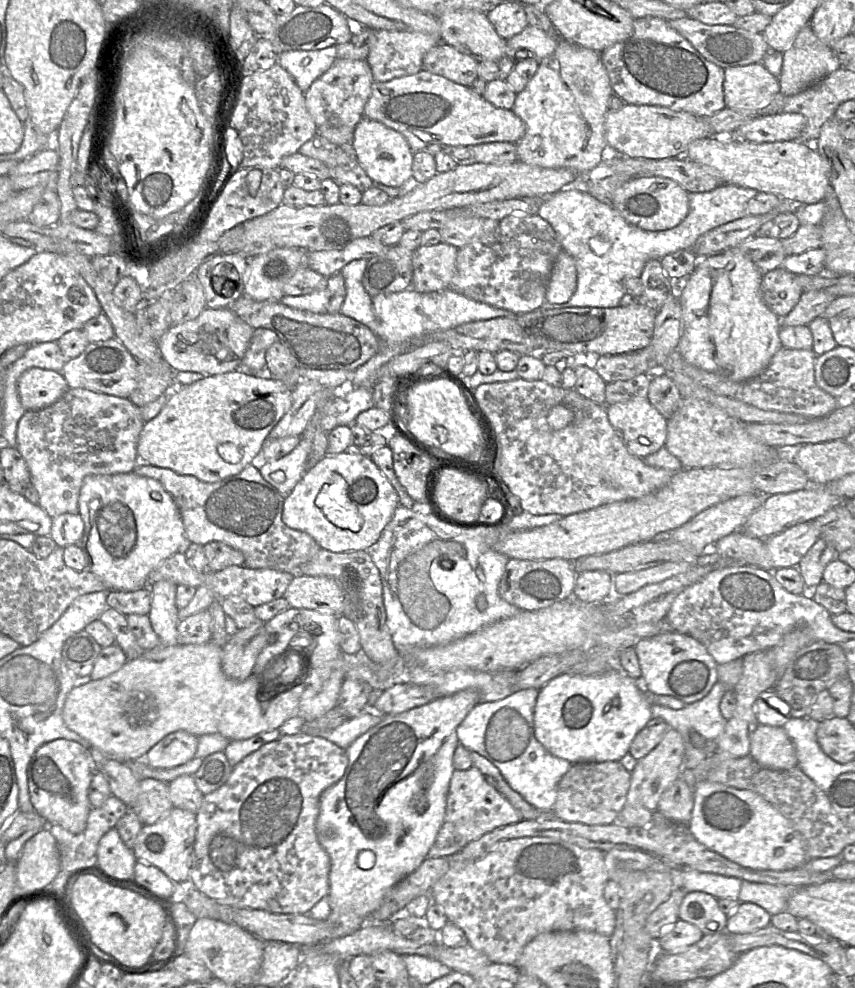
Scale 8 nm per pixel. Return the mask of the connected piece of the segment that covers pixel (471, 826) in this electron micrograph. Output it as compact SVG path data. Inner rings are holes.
M471 766L467 770L453 771L447 795L445 820L453 823L457 843L464 847L498 827L525 819L502 794L486 781L478 768Z

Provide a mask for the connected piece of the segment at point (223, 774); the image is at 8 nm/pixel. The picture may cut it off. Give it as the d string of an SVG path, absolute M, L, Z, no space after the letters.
M216 752L203 759L200 768L192 777L198 789L207 795L224 785L232 770L233 767L224 752Z

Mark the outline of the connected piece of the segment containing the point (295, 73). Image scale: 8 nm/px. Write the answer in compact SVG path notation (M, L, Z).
M332 46L321 50L283 52L277 63L293 77L305 93L336 60L336 46Z

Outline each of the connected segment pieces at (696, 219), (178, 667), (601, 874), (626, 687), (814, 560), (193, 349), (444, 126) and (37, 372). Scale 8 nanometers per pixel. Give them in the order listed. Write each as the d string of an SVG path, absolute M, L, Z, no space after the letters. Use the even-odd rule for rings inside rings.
M722 184L707 192L689 192L689 212L686 218L677 226L663 231L647 231L627 222L611 204L604 203L585 190L565 187L539 202L538 215L546 220L556 232L563 250L570 254L577 268L577 288L569 301L562 304L548 303L543 309L564 309L570 307L614 308L620 306L625 290L622 281L625 278L639 278L646 263L650 260L661 260L667 254L682 249L691 250L696 240L707 231L740 219L748 215L746 205L759 191L731 184Z
M209 641L199 645L175 645L175 646L158 646L152 650L144 651L135 658L128 658L126 663L117 672L109 675L108 677L99 680L80 680L79 683L68 694L64 709L63 718L67 727L80 735L92 747L99 759L114 759L120 762L127 762L133 760L144 760L147 752L157 744L166 735L178 731L184 730L190 734L200 737L205 734L221 734L230 741L244 740L251 738L261 732L271 731L279 729L287 721L295 719L298 712L298 705L300 701L302 684L290 688L288 691L281 692L279 696L270 700L269 702L261 702L258 700L259 678L256 675L251 674L244 681L235 681L228 678L222 670L223 648Z
M521 837L499 842L488 854L480 859L467 864L454 865L434 884L429 895L432 901L443 909L448 921L463 930L470 946L483 952L490 959L491 963L515 966L526 944L541 933L590 931L610 937L615 928L616 913L604 899L604 888L609 880L610 877L605 864L605 852L600 849L581 848L575 844L551 837Z
M608 671L592 676L563 673L553 678L539 690L533 717L536 739L552 755L574 764L619 761L629 751L636 734L652 718L652 713L641 681L617 671Z
M818 539L798 564L807 591L822 583L825 567L837 557L836 550L823 539Z
M205 308L195 319L171 326L157 341L163 359L176 372L191 371L213 376L236 371L250 344L254 328L230 308Z
M423 69L387 82L374 82L363 114L401 133L414 153L434 143L469 147L491 142L517 143L526 132L524 121L512 109L496 107L467 86Z
M33 367L18 381L18 395L26 411L40 410L56 403L69 389L61 372Z

